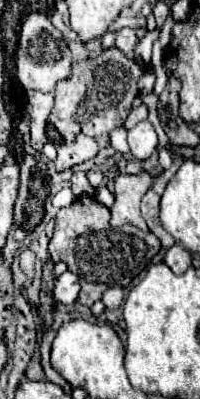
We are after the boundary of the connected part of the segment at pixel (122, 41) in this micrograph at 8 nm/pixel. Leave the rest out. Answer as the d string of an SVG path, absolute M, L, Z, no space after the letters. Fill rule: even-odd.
M123 27L117 31L117 37L115 37L115 47L119 47L125 55L131 55L133 49L137 45L137 35L133 29L129 27Z

